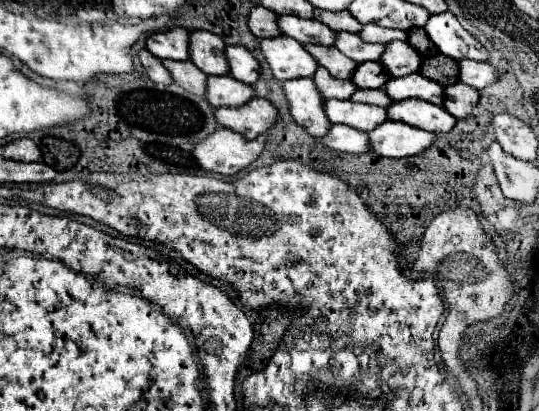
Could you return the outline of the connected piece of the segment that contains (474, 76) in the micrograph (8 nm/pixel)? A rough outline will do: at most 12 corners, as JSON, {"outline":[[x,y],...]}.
{"outline":[[460,60],[460,82],[478,90],[498,82],[488,62]]}

